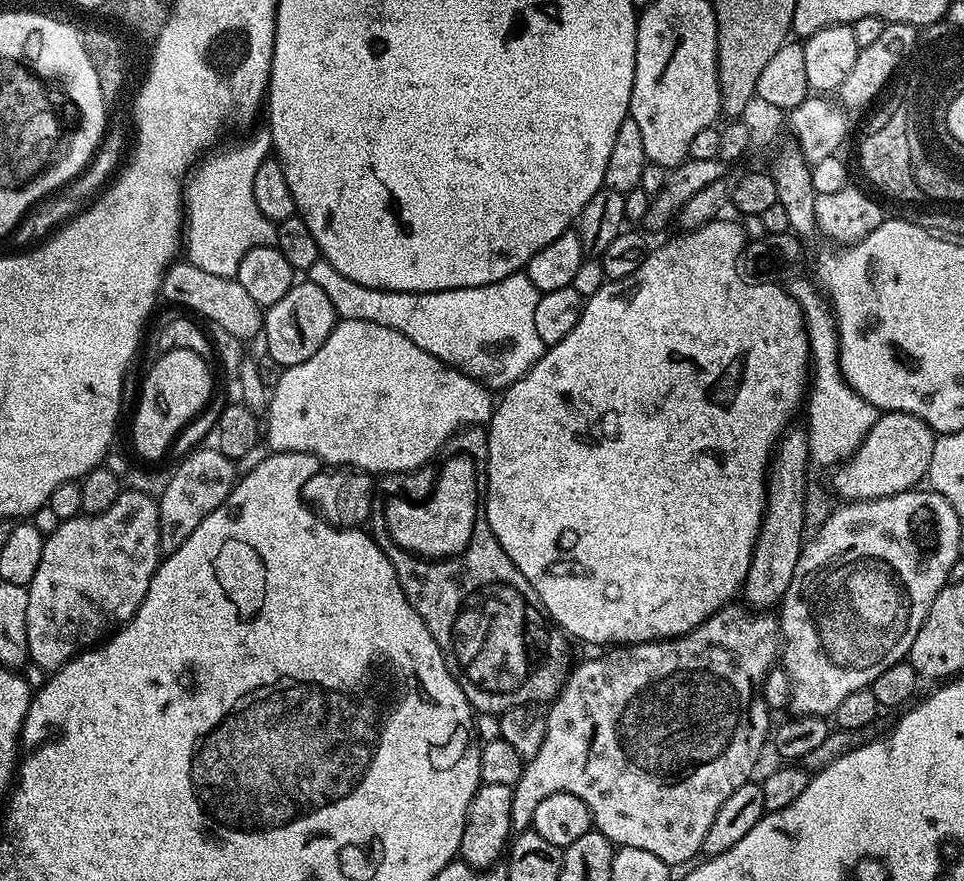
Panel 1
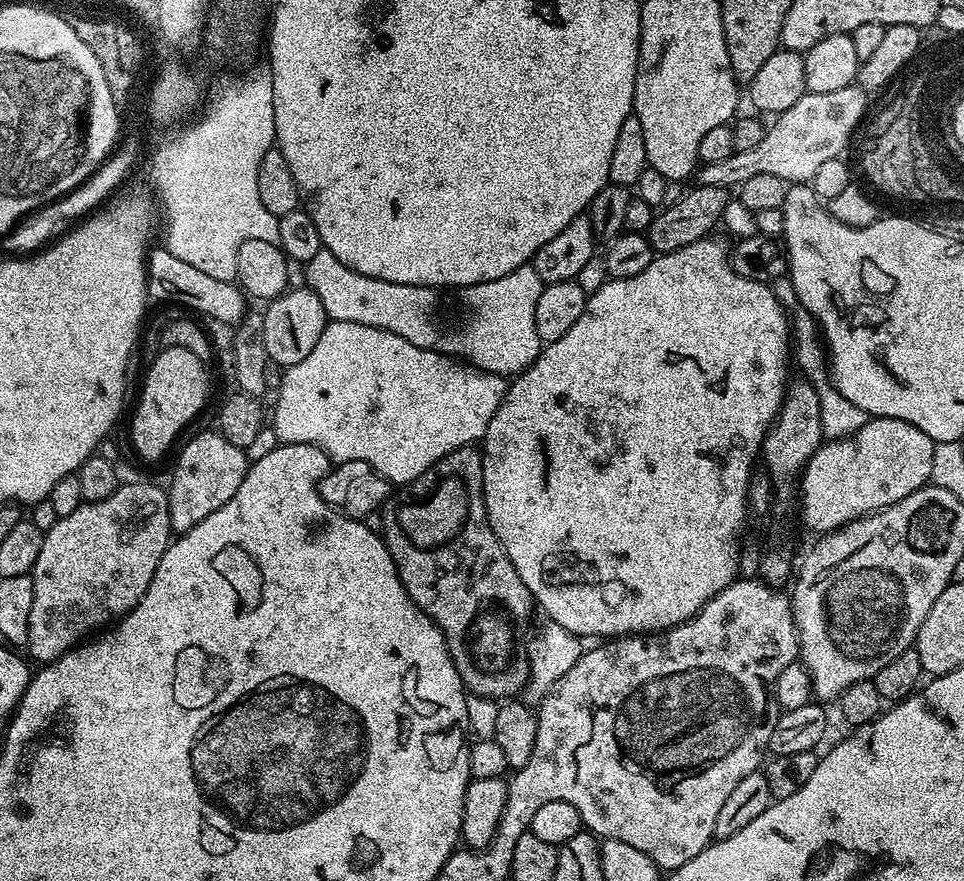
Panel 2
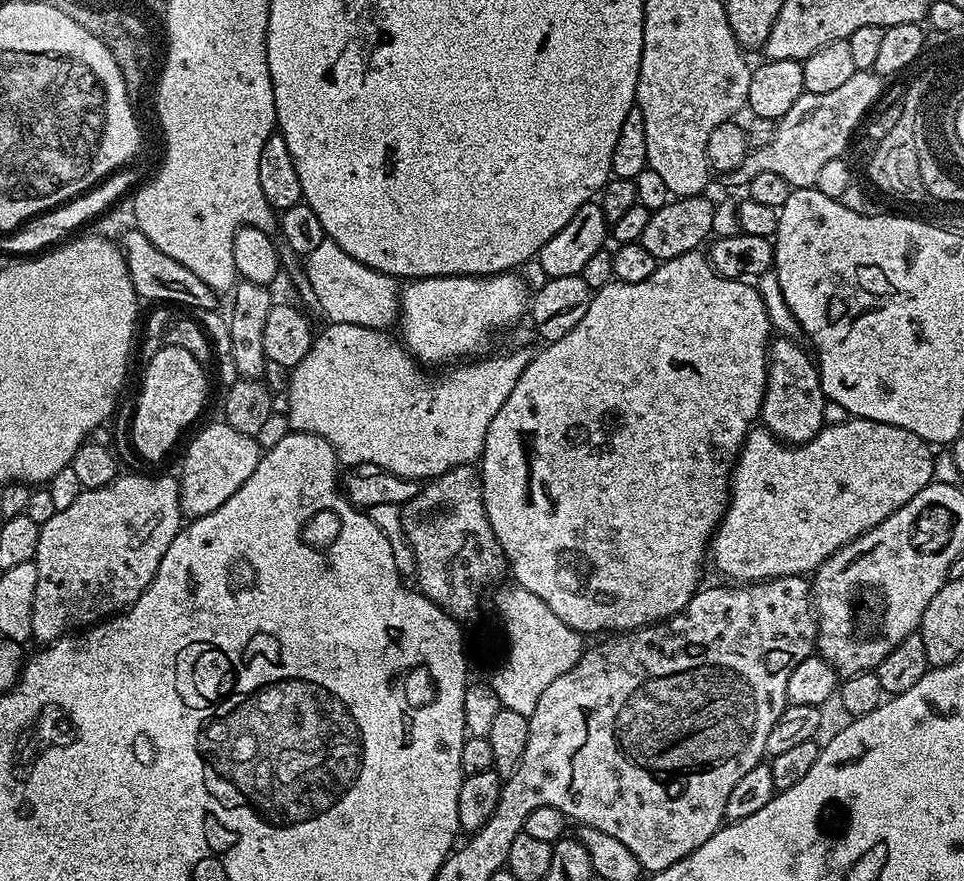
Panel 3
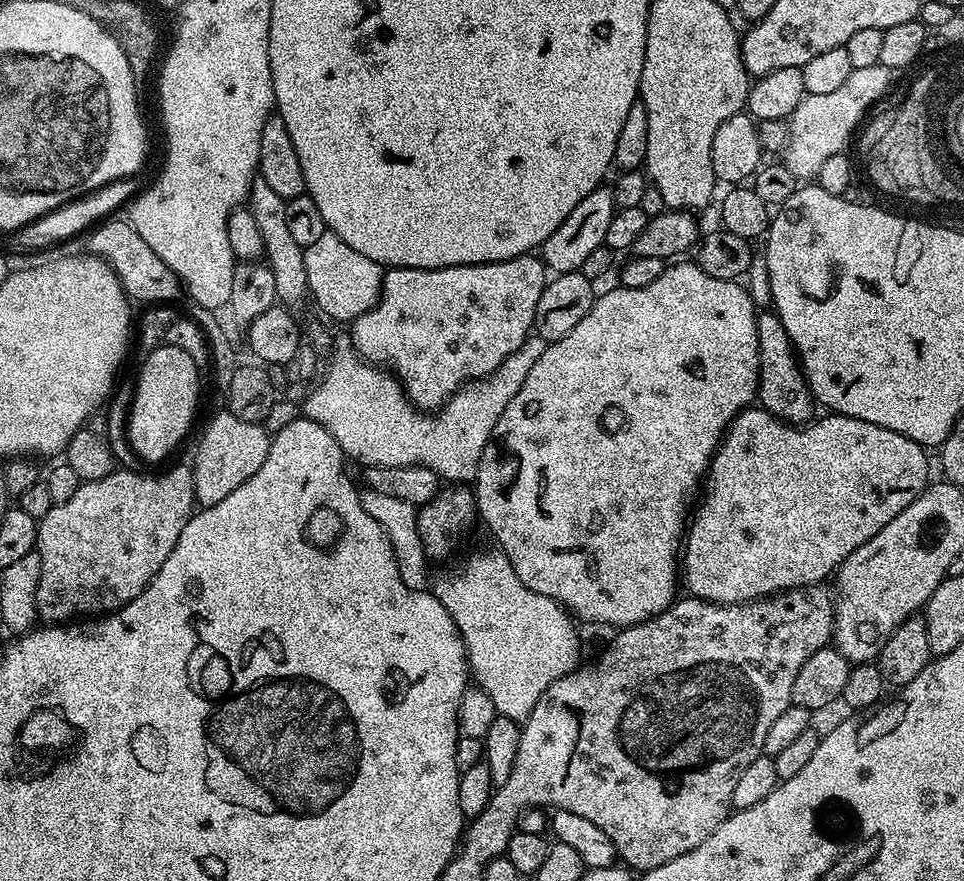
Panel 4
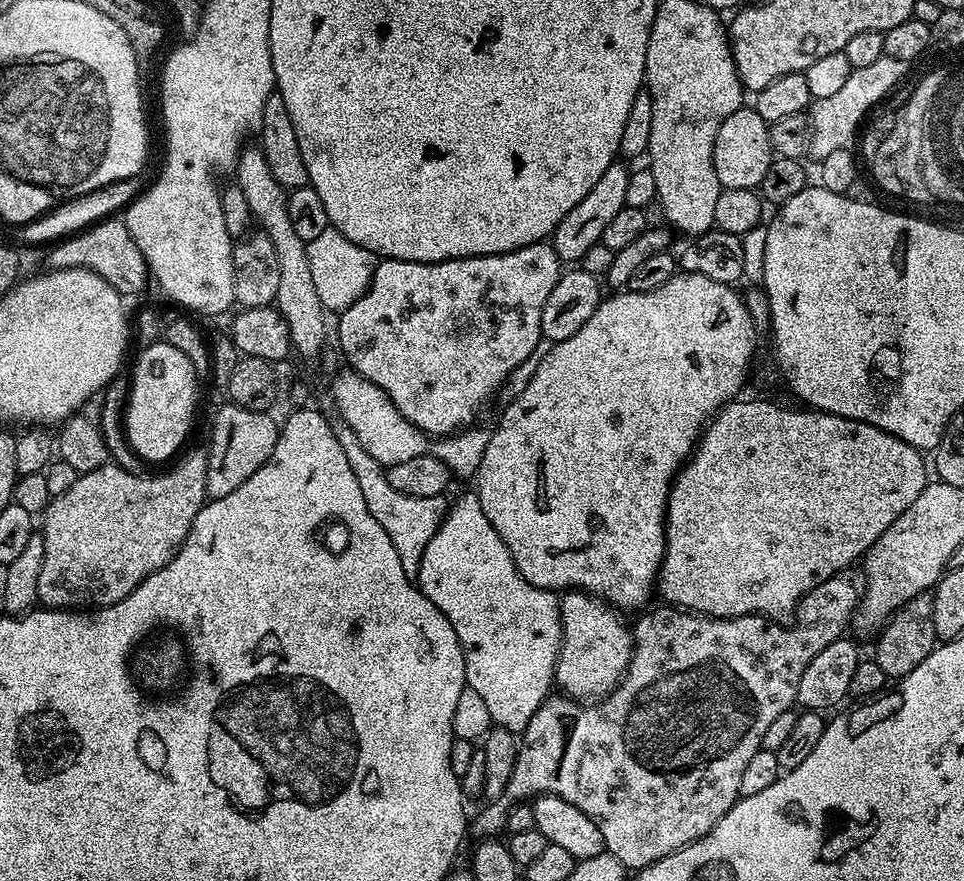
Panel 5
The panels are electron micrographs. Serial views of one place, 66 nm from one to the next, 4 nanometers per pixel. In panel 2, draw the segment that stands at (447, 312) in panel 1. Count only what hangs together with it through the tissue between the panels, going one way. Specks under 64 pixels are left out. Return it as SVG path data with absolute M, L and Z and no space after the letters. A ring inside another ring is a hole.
M320 248L308 264L303 265L302 272L306 279L307 287L314 294L318 294L318 302L322 302L322 310L326 310L329 320L338 322L359 322L362 326L374 326L378 330L390 330L390 334L398 334L406 338L406 342L414 342L419 348L430 348L467 362L471 367L480 369L481 372L493 372L505 378L515 377L529 368L540 356L542 341L538 334L538 326L534 322L534 310L538 306L538 298L542 298L544 283L538 278L538 270L532 268L531 263L518 266L510 274L502 278L494 278L494 282L482 282L472 288L463 289L464 308L468 317L461 328L448 332L443 336L436 325L436 316L432 311L436 308L437 293L431 288L418 286L402 286L398 282L382 282L382 278L370 278L368 274L358 274L350 270L330 250Z

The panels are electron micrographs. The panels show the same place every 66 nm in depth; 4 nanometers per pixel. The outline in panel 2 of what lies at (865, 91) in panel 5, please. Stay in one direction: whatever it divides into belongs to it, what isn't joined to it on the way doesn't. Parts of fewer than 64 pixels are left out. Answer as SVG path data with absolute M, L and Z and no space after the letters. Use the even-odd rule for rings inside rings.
M859 86L830 90L830 94L805 92L794 106L790 106L790 110L779 113L773 119L776 121L770 124L758 146L751 150L732 151L730 158L722 158L722 162L703 165L698 172L699 183L732 190L746 182L746 178L774 174L774 178L782 178L789 185L808 184L824 163L843 153L856 123L864 116L864 107L868 104L864 96L867 96L865 89Z

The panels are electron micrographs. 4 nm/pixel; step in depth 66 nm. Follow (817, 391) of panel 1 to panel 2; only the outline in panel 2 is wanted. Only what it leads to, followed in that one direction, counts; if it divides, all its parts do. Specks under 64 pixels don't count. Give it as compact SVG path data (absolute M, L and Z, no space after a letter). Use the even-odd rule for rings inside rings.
M787 275L779 276L777 280L773 280L770 287L776 296L776 301L784 309L790 310L790 344L794 349L794 364L795 367L796 364L800 367L801 372L799 373L806 377L820 392L818 394L818 407L822 410L822 430L825 437L828 440L840 440L843 436L853 436L870 417L862 410L858 410L858 406L854 406L854 402L846 402L846 398L842 398L842 394L838 394L838 390L832 387L826 345L822 339L819 324L797 301L796 291Z

